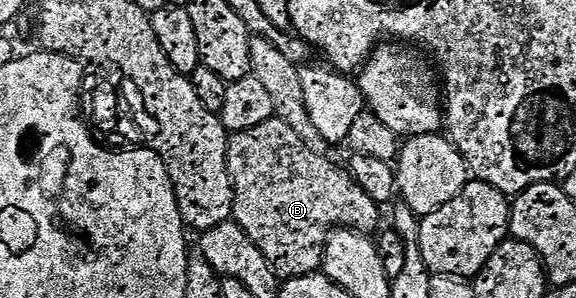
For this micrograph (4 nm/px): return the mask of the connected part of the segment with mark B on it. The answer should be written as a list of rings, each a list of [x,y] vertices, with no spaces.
[[[277,118],[261,122],[261,126],[253,126],[253,130],[236,132],[227,141],[227,169],[235,195],[231,203],[234,223],[239,224],[253,246],[265,254],[280,281],[316,275],[322,269],[323,250],[332,232],[341,228],[364,234],[376,231],[377,206],[373,198],[369,198],[369,194],[357,186],[350,171],[343,169],[342,172],[327,158],[322,152],[309,150],[309,146],[297,138],[297,133]]]

